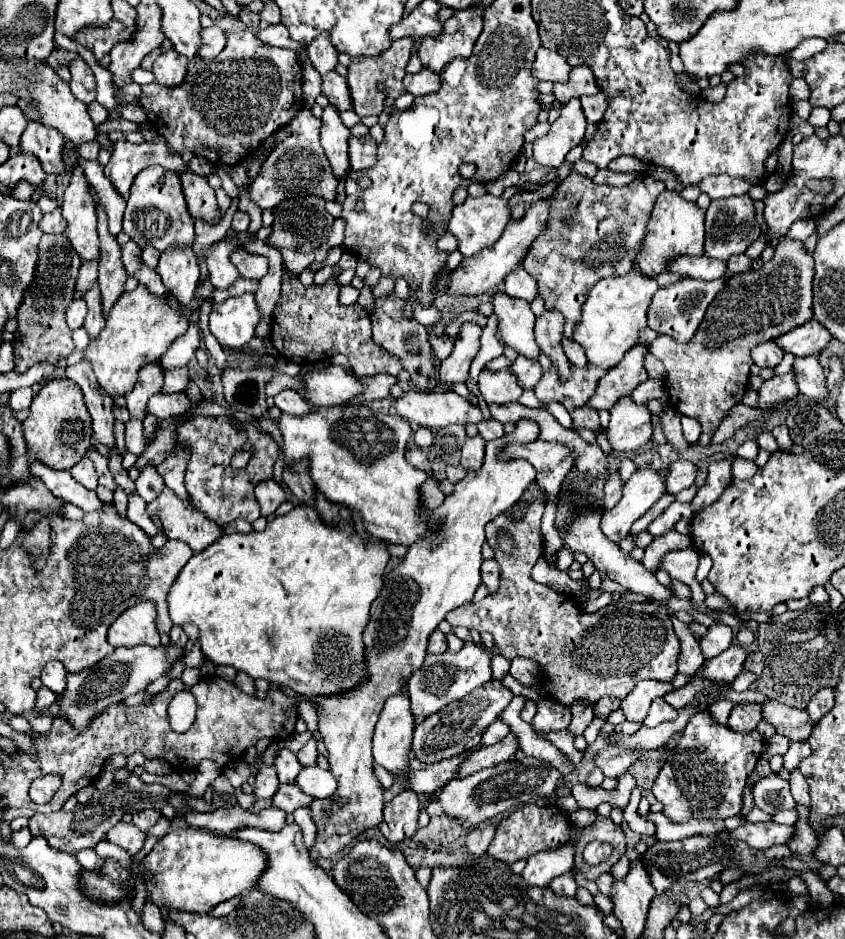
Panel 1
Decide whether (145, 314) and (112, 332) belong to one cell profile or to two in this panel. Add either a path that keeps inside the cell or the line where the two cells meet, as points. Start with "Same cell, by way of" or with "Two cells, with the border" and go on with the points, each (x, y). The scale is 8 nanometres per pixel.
Same cell, by way of (114, 329)

